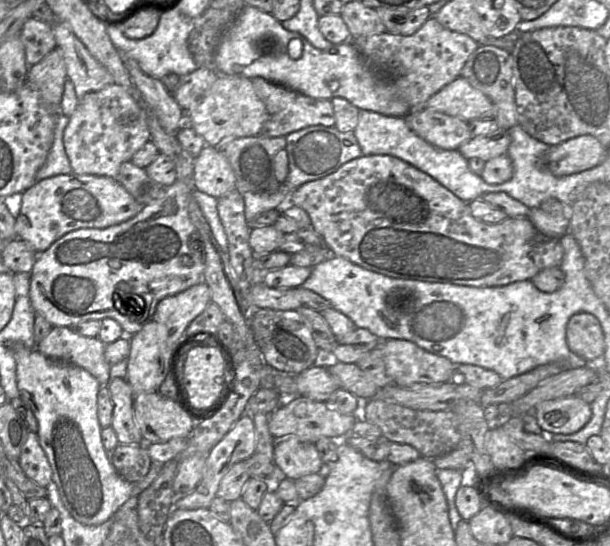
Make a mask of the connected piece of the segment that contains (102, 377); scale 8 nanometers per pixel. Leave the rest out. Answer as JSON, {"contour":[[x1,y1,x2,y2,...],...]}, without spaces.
{"contour":[[58,326,37,343,37,349,47,358,87,370,101,386,107,386,111,380,111,365,104,356,105,346,99,337,82,336,70,327]]}

